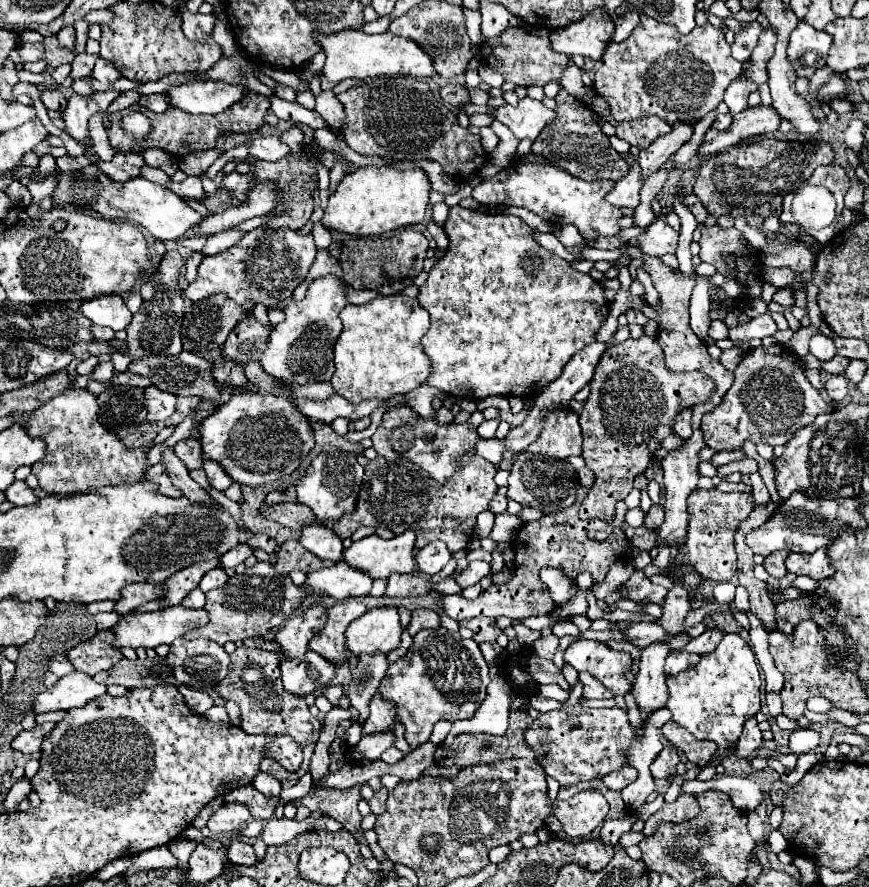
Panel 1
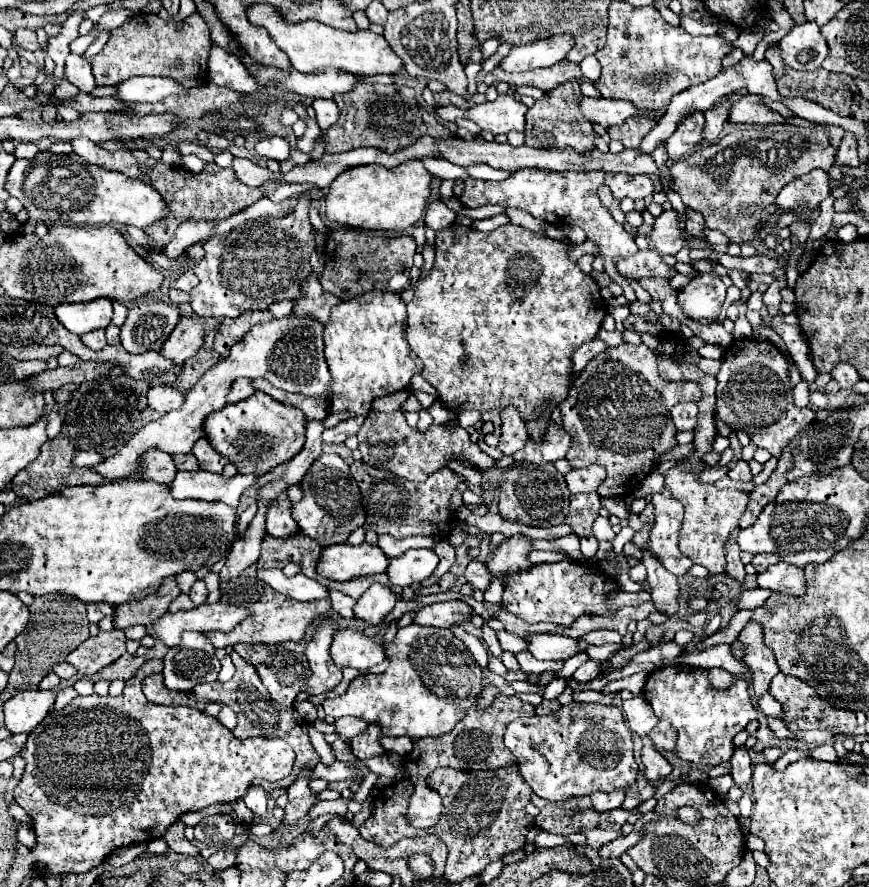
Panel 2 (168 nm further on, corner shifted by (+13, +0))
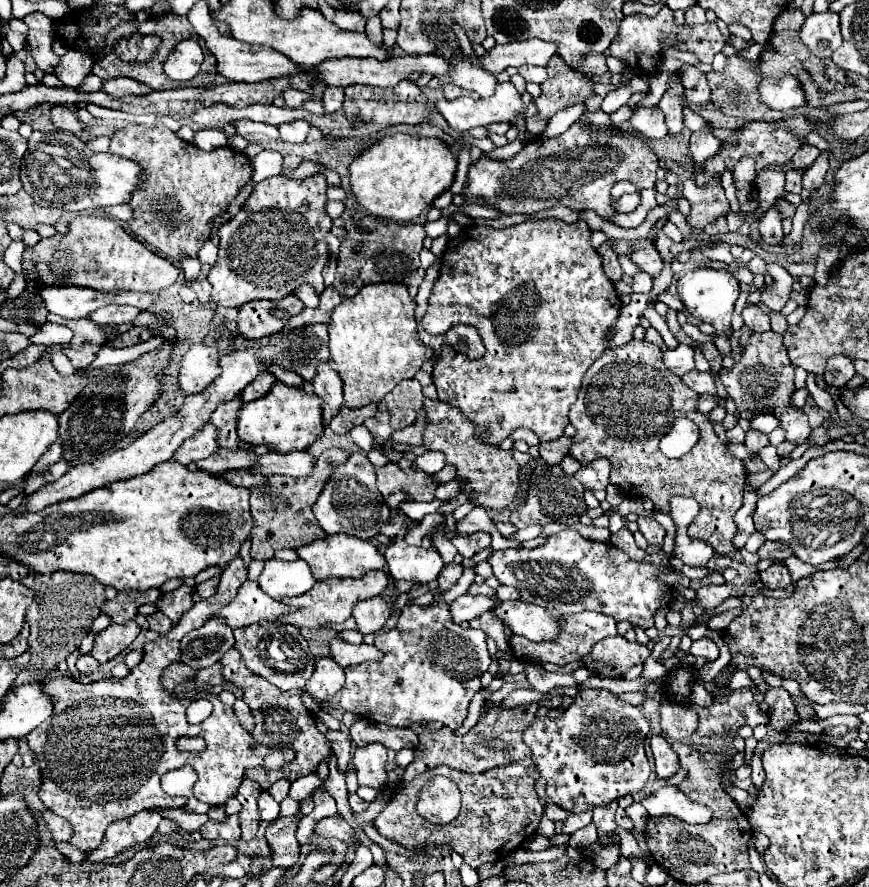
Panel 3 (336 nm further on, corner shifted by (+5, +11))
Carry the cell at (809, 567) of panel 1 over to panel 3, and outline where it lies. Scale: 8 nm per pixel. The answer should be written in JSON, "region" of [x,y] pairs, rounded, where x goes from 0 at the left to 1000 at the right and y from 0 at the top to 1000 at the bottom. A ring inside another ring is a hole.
{"region":[[[891,635],[881,644],[875,646],[875,655],[884,664],[902,664],[902,662],[911,660],[911,648],[902,635]]]}

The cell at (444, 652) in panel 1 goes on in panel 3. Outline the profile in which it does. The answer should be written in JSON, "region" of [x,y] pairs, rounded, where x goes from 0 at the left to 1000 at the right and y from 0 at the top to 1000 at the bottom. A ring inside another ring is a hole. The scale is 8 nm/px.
{"region":[[[513,680],[497,684],[467,682],[451,711],[437,714],[430,720],[433,729],[440,732],[442,741],[437,745],[419,745],[398,752],[398,770],[391,779],[391,797],[396,802],[410,804],[430,815],[442,815],[449,820],[472,820],[483,813],[506,813],[520,824],[532,817],[539,806],[539,793],[545,781],[552,779],[552,763],[564,750],[564,736],[559,732],[559,714],[550,709],[532,709],[520,700]]]}

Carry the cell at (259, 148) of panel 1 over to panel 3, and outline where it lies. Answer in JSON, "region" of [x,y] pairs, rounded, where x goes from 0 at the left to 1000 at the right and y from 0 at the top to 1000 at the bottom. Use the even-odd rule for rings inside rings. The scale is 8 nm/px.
{"region":[[[334,136],[320,143],[325,159],[331,161],[350,161],[354,148],[357,148],[357,139],[354,136]]]}

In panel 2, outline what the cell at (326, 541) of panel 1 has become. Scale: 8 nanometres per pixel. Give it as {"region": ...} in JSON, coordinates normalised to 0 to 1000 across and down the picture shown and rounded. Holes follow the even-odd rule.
{"region":[[[315,564],[306,575],[306,600],[318,607],[336,604],[343,600],[343,593],[336,584],[336,566],[334,564]]]}

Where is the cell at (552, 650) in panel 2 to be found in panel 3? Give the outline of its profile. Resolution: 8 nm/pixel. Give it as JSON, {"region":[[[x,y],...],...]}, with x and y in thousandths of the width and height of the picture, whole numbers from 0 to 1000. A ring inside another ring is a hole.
{"region":[[[580,678],[568,687],[571,693],[587,705],[591,716],[601,716],[610,723],[638,723],[644,714],[644,700],[631,687],[601,678]]]}

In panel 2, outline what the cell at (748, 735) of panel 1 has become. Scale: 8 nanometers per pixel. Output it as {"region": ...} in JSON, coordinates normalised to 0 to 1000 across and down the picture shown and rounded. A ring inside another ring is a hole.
{"region":[[[852,841],[847,843],[842,857],[840,857],[840,866],[842,866],[842,877],[847,882],[847,886],[856,888],[865,882],[865,859],[863,859],[863,852],[861,852],[861,846],[858,841]]]}

